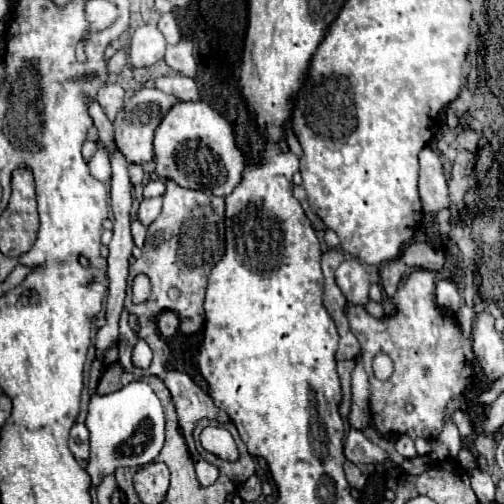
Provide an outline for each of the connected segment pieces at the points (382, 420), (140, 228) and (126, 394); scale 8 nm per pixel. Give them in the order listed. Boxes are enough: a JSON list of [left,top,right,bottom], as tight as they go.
[[348,268,472,440],[132,220,146,248],[86,382,164,488]]

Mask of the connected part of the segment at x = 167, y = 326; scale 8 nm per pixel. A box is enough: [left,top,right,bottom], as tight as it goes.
[158,312,178,340]

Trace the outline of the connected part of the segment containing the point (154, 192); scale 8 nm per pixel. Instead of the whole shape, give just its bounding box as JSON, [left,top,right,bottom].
[144,180,164,198]

